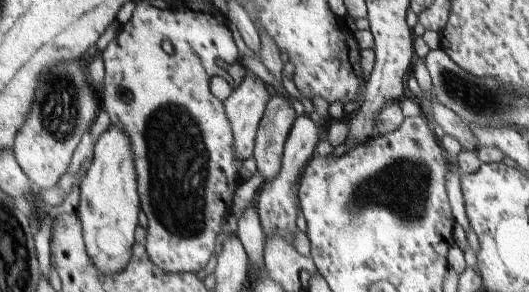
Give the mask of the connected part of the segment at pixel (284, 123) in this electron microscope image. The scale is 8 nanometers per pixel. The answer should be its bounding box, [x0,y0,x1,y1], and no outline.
[253,94,297,182]

